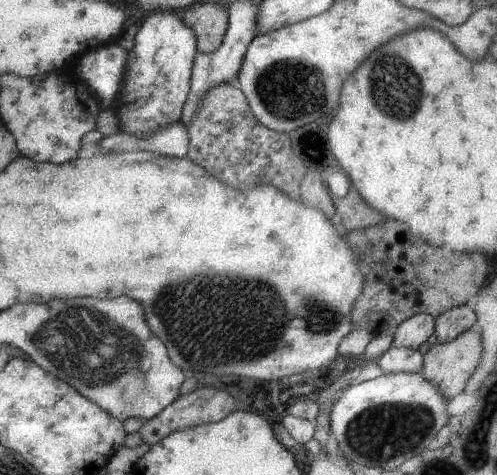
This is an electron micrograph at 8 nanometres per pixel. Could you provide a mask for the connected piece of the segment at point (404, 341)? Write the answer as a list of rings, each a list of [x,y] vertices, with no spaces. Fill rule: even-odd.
[[[417,313],[400,322],[392,332],[390,346],[417,349],[434,332],[434,318]]]

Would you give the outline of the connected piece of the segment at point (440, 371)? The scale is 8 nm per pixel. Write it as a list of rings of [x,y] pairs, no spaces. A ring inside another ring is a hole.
[[[467,328],[449,342],[436,342],[423,355],[421,368],[417,373],[425,378],[441,392],[445,398],[451,400],[455,395],[463,391],[465,382],[469,375],[479,366],[481,356],[480,335],[477,332]]]

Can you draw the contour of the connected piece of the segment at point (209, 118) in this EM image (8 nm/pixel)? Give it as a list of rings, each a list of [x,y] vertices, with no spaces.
[[[221,83],[207,91],[187,128],[189,142],[185,158],[203,167],[228,187],[247,190],[254,185],[275,187],[297,201],[303,164],[291,156],[287,133],[278,133],[259,124],[249,108],[246,96],[235,83]]]

